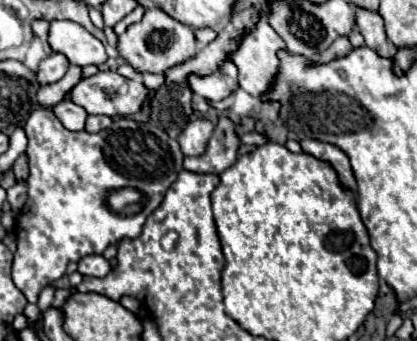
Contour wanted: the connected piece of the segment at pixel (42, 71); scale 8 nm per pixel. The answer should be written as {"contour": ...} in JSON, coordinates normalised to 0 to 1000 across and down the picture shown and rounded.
{"contour":[[[125,155],[115,161],[110,173],[96,179],[96,196],[86,208],[86,226],[91,226],[91,243],[96,249],[115,249],[115,243],[134,243],[139,232],[153,226],[158,202],[163,202],[163,173],[144,155]]]}

